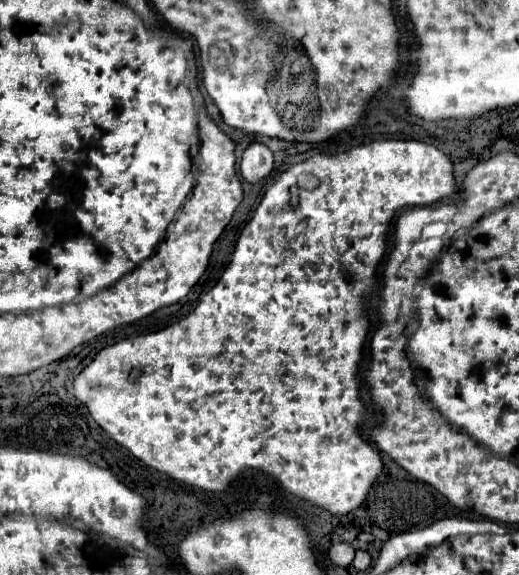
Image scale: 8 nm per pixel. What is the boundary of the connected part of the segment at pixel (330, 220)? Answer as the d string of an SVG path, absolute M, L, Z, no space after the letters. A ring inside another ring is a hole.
M380 139L372 143L358 145L346 153L318 153L310 159L292 165L284 173L278 175L274 185L266 191L262 203L254 211L254 217L242 229L242 235L236 243L236 251L232 261L220 281L208 291L198 307L178 323L138 335L134 339L118 341L110 347L104 347L94 361L76 377L74 381L74 395L80 403L84 403L92 415L92 419L122 447L126 447L134 457L138 457L148 467L166 473L176 481L184 481L188 485L196 485L204 491L222 493L230 487L230 483L244 471L244 469L258 469L266 471L274 477L278 486L284 487L292 495L310 501L312 505L326 509L334 515L346 515L358 509L374 481L384 469L380 453L370 445L369 441L360 434L360 427L369 419L375 417L373 411L360 401L360 363L364 353L366 335L370 329L370 321L366 315L366 297L378 287L376 269L383 262L386 254L386 239L388 227L398 209L406 207L424 207L444 201L458 193L458 185L454 179L454 165L438 151L434 145L416 141L416 139ZM304 177L312 177L316 185L306 185Z

